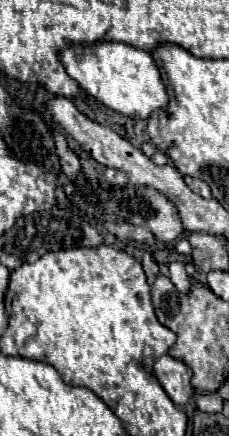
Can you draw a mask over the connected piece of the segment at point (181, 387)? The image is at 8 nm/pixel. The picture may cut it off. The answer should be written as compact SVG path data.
M165 354L153 364L153 372L175 406L185 406L193 396L190 369L181 360Z

